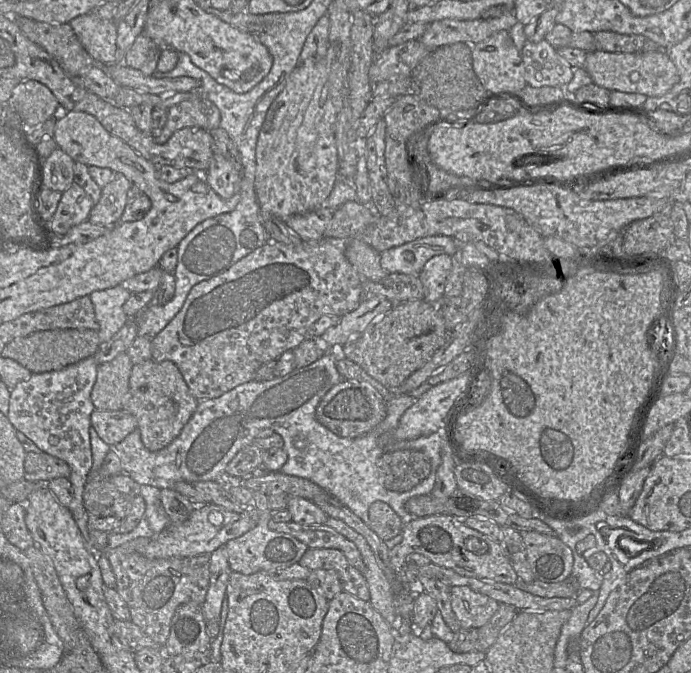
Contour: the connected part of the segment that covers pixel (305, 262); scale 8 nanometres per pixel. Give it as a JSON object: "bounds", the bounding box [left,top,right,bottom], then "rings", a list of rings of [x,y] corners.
{"bounds":[152,238,362,401],"rings":[[[323,238],[315,243],[303,243],[298,246],[287,246],[276,241],[270,241],[237,261],[225,272],[199,282],[190,290],[181,310],[152,339],[152,359],[156,362],[169,360],[175,363],[183,375],[191,394],[199,401],[217,398],[241,384],[254,380],[257,370],[263,364],[277,360],[284,352],[293,350],[300,345],[307,338],[308,329],[318,319],[323,316],[337,316],[341,318],[357,308],[362,293],[362,277],[345,256],[345,249],[349,241],[350,238]]]}

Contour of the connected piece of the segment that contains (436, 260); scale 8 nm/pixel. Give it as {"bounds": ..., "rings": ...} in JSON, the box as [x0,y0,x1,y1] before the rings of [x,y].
{"bounds":[418,254,452,304],"rings":[[[440,254],[429,259],[418,277],[423,284],[423,299],[430,304],[437,304],[444,297],[446,280],[452,269],[452,258]]]}

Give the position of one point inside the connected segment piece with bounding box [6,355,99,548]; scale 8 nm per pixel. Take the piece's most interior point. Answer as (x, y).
(53, 409)

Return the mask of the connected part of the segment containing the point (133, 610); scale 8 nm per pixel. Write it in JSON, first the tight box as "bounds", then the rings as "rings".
{"bounds":[105,538,210,646],"rings":[[[137,538],[106,551],[105,555],[116,578],[116,590],[129,608],[131,621],[158,646],[164,646],[176,609],[187,603],[203,605],[210,585],[210,555],[150,559],[144,556],[149,542],[150,538]]]}

